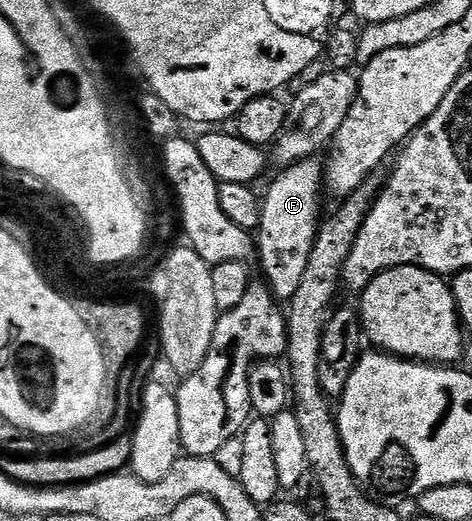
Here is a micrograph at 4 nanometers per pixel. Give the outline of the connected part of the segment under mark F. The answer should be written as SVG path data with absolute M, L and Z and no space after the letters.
M311 157L283 168L278 174L262 199L263 213L256 233L256 251L258 257L260 253L264 279L273 296L280 301L289 301L302 283L319 233L325 168L319 158Z

